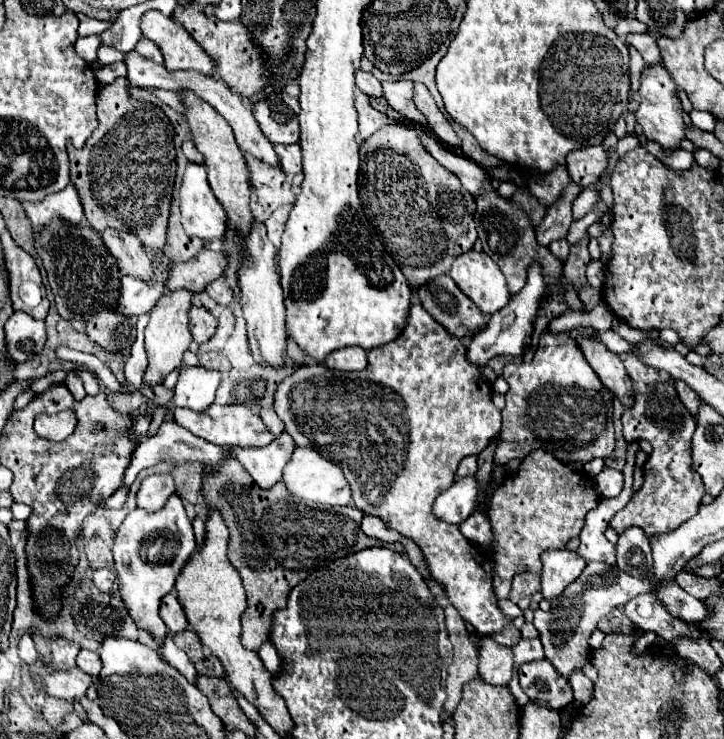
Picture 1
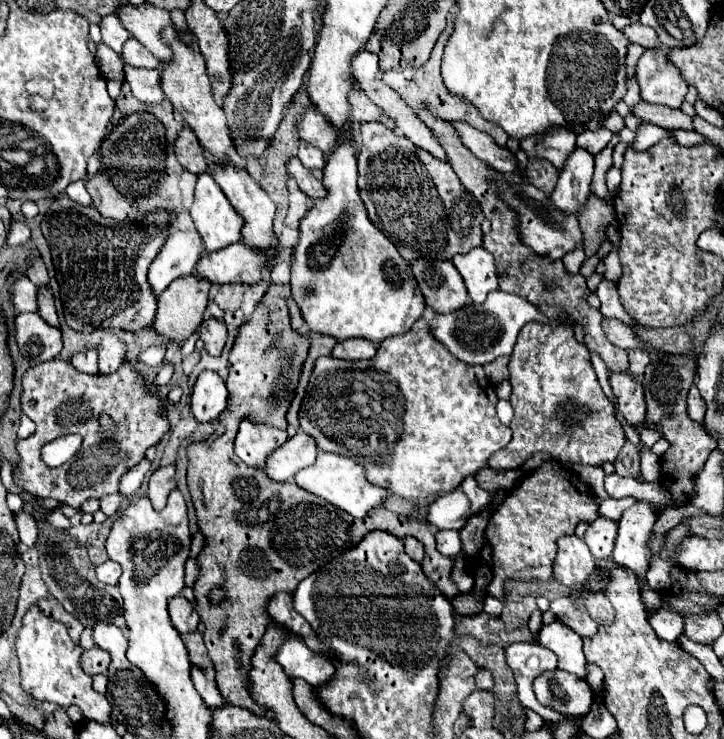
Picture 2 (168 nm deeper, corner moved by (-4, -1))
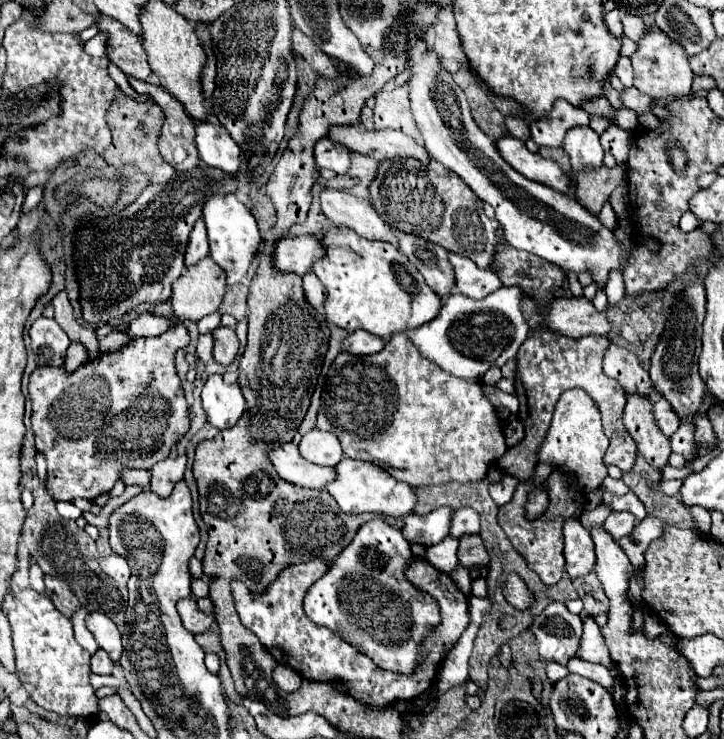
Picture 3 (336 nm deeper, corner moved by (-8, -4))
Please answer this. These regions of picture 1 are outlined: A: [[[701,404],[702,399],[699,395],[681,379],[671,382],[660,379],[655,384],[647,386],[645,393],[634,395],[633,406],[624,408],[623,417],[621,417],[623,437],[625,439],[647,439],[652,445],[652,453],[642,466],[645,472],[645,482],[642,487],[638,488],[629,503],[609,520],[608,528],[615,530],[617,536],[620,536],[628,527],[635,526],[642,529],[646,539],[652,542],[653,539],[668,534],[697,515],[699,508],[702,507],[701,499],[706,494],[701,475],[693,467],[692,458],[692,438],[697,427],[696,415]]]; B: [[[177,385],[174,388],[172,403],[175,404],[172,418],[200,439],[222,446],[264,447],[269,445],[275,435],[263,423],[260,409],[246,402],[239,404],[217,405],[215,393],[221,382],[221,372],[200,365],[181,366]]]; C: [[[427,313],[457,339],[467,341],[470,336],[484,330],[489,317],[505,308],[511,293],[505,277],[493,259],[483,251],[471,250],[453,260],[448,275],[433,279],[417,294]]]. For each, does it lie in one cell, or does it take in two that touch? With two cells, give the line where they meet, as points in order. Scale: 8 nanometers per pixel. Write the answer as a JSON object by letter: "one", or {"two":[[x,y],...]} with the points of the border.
{"A":{"two":[[673,381],[678,399],[695,416]]},"B":{"two":[[213,403],[202,410],[175,406]]},"C":{"two":[[449,274],[448,276],[456,286],[488,317]]}}

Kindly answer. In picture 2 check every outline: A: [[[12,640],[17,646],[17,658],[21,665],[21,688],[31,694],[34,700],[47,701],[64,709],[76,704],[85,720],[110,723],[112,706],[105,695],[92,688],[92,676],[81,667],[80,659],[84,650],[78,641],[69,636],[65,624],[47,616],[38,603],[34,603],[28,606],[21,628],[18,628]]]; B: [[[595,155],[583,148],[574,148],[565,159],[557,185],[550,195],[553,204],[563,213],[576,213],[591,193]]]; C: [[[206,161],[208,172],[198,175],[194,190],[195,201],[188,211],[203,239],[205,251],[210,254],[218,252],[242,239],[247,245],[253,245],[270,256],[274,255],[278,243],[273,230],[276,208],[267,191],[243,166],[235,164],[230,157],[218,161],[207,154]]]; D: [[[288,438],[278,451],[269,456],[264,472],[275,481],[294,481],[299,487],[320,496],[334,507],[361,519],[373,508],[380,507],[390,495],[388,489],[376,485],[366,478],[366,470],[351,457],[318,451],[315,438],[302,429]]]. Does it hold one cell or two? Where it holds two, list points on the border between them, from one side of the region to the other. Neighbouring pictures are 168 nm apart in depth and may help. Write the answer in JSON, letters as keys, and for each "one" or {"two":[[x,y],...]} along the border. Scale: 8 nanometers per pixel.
{"A":"one","B":"one","C":{"two":[[207,172],[219,186],[232,207],[244,219],[241,229],[242,238]]},"D":{"two":[[318,451],[313,462],[307,467],[303,467],[293,479]]}}

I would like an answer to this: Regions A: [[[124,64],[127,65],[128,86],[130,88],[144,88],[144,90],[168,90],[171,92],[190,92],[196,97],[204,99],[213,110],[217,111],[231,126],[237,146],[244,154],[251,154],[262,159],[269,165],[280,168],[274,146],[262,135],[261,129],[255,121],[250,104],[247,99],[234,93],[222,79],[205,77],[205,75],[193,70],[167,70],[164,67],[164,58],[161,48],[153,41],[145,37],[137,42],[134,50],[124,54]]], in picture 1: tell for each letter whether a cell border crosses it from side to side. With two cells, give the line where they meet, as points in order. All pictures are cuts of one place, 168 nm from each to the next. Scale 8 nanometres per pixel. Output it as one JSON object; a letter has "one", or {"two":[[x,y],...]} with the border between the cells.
{"A":{"two":[[133,50],[137,50],[154,62],[163,64]]}}

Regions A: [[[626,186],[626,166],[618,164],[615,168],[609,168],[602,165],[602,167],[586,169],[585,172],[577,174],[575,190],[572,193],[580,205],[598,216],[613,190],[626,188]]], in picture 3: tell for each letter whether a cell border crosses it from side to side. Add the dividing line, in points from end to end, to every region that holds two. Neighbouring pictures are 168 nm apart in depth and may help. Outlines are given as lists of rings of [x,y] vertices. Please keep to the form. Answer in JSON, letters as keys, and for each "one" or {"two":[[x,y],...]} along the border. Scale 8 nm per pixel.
{"A":"one"}

